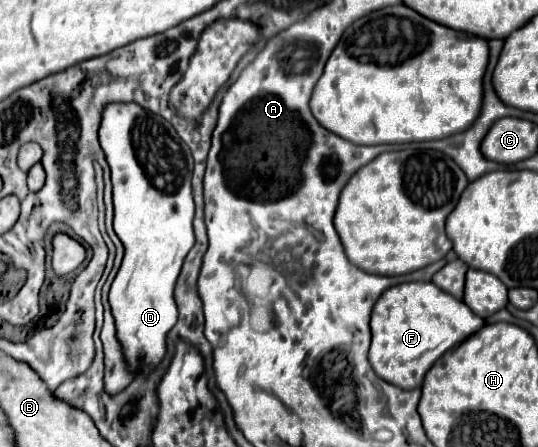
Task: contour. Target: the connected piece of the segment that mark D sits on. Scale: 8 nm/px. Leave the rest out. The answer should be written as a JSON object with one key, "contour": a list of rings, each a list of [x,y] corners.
{"contour":[[[135,102],[109,104],[103,110],[99,142],[111,166],[113,180],[113,204],[115,220],[113,228],[125,246],[121,268],[109,290],[109,304],[117,326],[117,340],[123,348],[123,358],[129,372],[149,376],[163,360],[167,350],[167,332],[177,322],[177,304],[173,298],[175,280],[181,272],[183,258],[195,244],[193,236],[193,196],[191,196],[191,172],[193,158],[189,146],[177,136],[175,128],[157,114],[145,112]]]}

